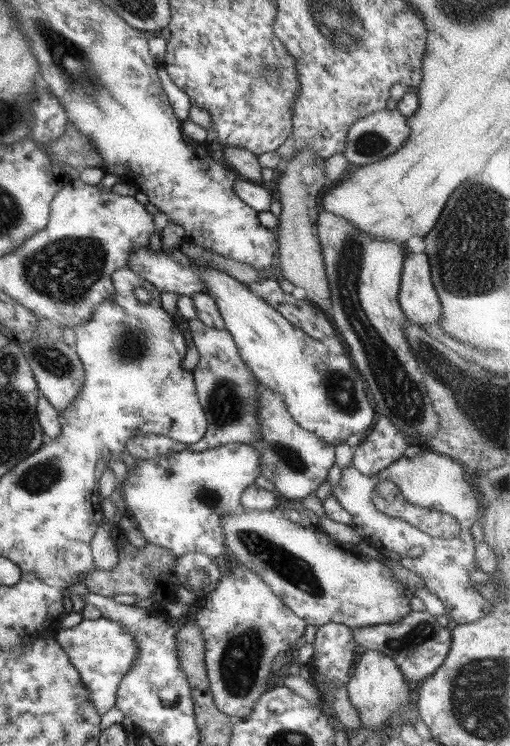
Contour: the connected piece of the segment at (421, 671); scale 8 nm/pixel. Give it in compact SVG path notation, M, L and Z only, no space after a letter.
M412 611L400 622L353 628L354 642L366 649L376 649L389 656L407 682L422 682L430 677L446 660L451 647L451 626L444 627L434 615Z

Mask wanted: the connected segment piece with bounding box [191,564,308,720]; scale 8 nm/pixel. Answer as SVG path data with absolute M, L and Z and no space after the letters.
M240 564L238 568L234 568L234 570L228 572L228 574L220 577L215 589L207 595L203 595L198 601L197 605L191 612L191 616L196 620L196 624L200 626L200 630L202 630L204 634L206 645L204 664L206 666L206 671L208 671L210 690L211 694L213 695L214 703L223 714L234 717L237 720L240 720L242 717L251 714L251 711L254 709L254 705L258 703L258 700L262 697L262 694L267 692L266 687L268 686L268 679L270 678L270 674L268 672L272 668L274 657L278 656L280 652L286 652L286 650L292 648L296 642L303 641L302 634L306 632L306 626L308 626L304 619L294 614L294 611L290 610L284 604L284 602L282 602L282 599L278 598L278 595L274 595L274 593L270 590L270 586L268 586L268 584L262 580L260 575L254 574L250 569L242 566L242 564Z

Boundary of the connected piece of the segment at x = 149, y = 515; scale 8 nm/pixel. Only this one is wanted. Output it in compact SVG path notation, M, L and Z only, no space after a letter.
M230 443L204 452L190 451L137 460L138 467L128 473L124 482L118 482L113 493L120 493L126 501L126 515L138 522L146 542L162 546L174 553L176 558L188 553L202 553L216 558L224 554L227 546L222 534L222 514L242 510L240 499L246 488L256 482L261 474L260 451L249 444Z

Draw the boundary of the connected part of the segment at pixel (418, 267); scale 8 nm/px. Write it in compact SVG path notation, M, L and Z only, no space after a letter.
M425 252L408 253L403 265L398 302L409 322L426 327L439 325L442 303L430 274L430 264Z

